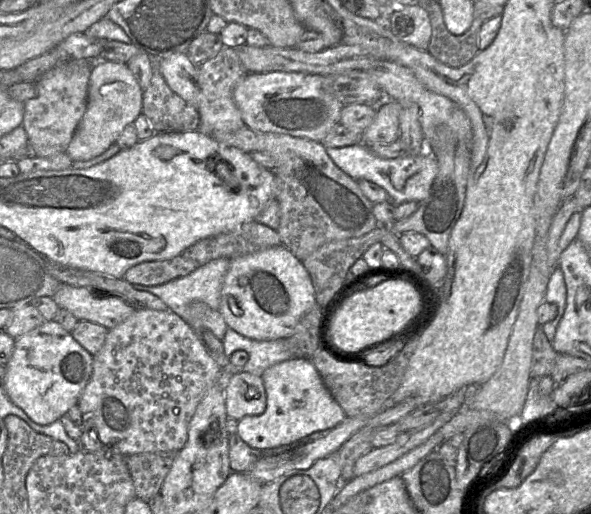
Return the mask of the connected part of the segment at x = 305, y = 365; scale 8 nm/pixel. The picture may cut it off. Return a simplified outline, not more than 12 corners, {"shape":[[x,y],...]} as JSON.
{"shape":[[309,359],[260,377],[261,415],[238,435],[266,451],[347,418]]}

